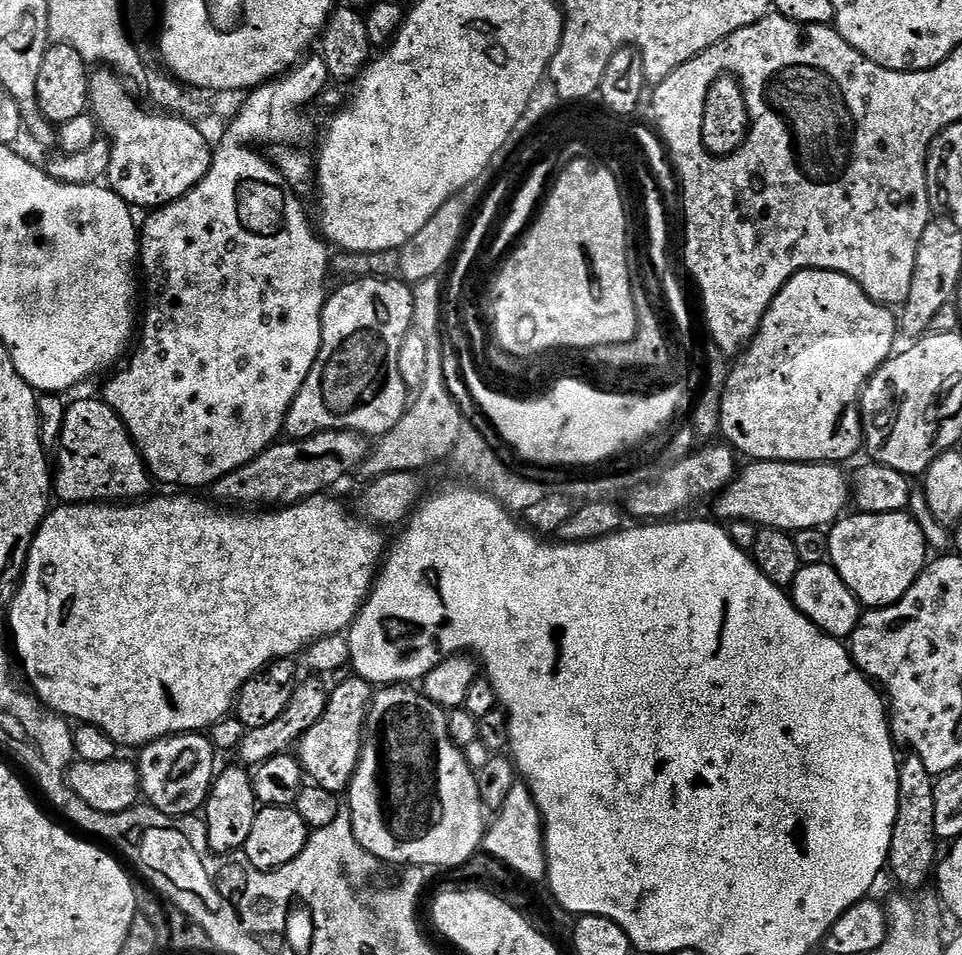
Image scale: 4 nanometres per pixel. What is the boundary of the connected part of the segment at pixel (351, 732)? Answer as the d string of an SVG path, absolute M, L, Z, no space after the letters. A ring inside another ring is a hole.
M350 676L329 693L327 710L303 735L296 747L296 756L303 771L315 785L341 795L342 791L351 787L356 768L360 764L361 746L367 727L368 711L374 695L373 685L357 676ZM311 775L311 776L310 776Z

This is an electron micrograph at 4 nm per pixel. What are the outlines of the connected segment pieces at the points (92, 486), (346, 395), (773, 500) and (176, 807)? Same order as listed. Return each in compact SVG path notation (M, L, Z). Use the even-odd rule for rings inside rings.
M103 399L67 405L60 444L54 456L54 492L70 504L136 502L147 497L150 473L122 418Z
M352 278L344 284L340 289L333 291L328 299L324 301L324 313L322 314L322 346L318 350L318 358L314 362L314 366L310 370L310 374L306 378L306 382L302 386L302 390L298 390L298 394L294 398L294 402L288 407L288 418L286 421L286 432L289 437L300 438L308 434L315 434L323 430L332 429L334 431L348 431L360 433L365 438L379 438L386 435L387 432L394 430L399 424L399 420L403 418L404 413L410 407L410 391L406 386L406 382L402 380L402 373L398 366L399 351L402 350L403 340L408 332L413 331L413 314L414 302L412 301L412 288L409 287L403 279L382 280L383 278Z
M757 460L749 463L749 468L741 467L738 475L719 496L715 497L716 512L721 521L748 521L761 529L775 528L789 534L808 532L811 528L824 528L836 523L845 515L844 507L850 504L850 476L843 472L836 462L813 462L795 464L781 460Z
M183 732L181 736L166 736L139 749L139 767L145 773L152 772L152 788L145 787L142 792L149 805L175 817L191 817L205 807L218 775L216 748L206 737L198 732Z

